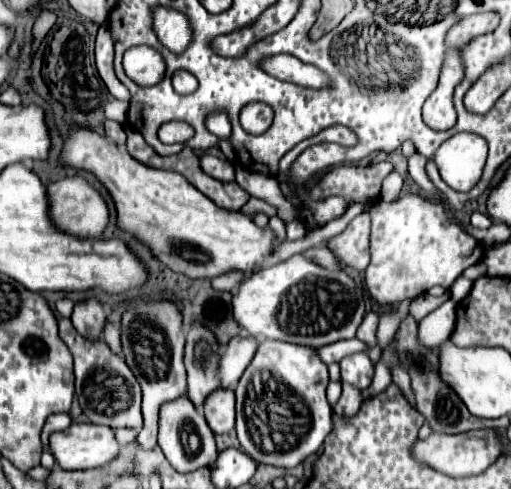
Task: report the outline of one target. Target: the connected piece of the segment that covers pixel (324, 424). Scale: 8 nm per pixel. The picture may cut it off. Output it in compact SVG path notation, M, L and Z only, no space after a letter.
M262 341L252 363L248 365L234 389L236 433L242 451L254 457L258 463L268 463L276 467L296 467L308 455L316 453L332 427L332 407L326 401L328 381L328 367L320 359L316 349L306 349L304 345L290 345L284 341Z

